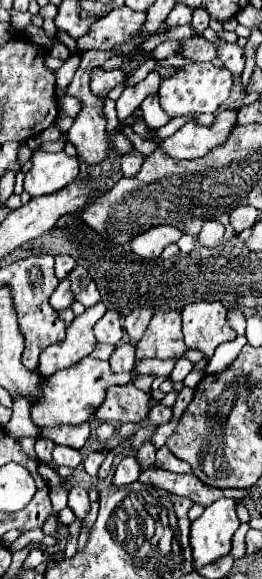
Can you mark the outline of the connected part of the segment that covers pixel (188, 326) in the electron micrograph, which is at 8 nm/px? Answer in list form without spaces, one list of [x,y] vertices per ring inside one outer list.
[[[191,302],[183,308],[183,334],[185,334],[185,344],[187,348],[193,350],[201,350],[204,357],[210,360],[214,354],[215,348],[225,342],[225,340],[233,340],[235,332],[227,326],[225,322],[225,314],[227,308],[223,308],[221,302]]]

